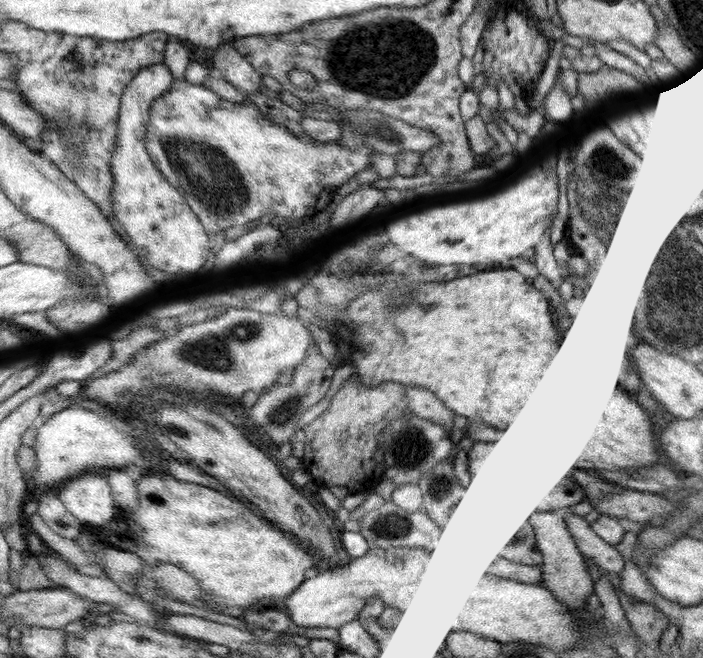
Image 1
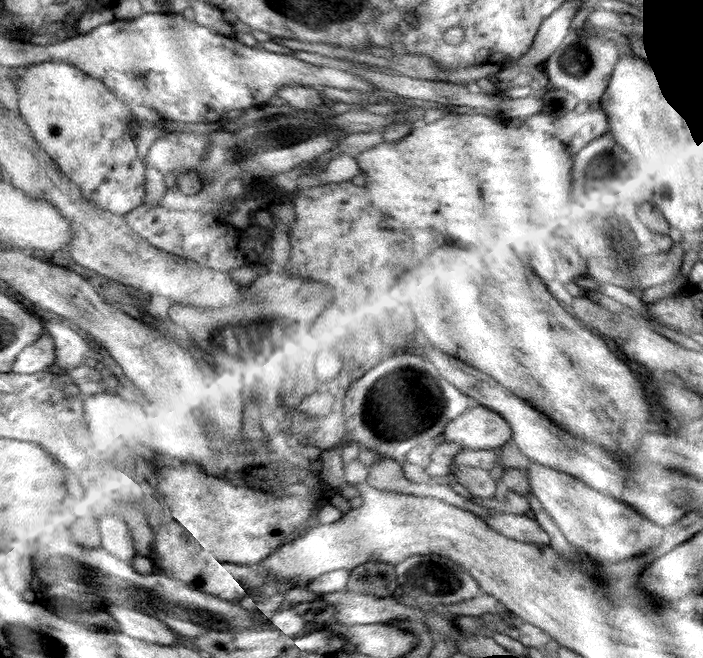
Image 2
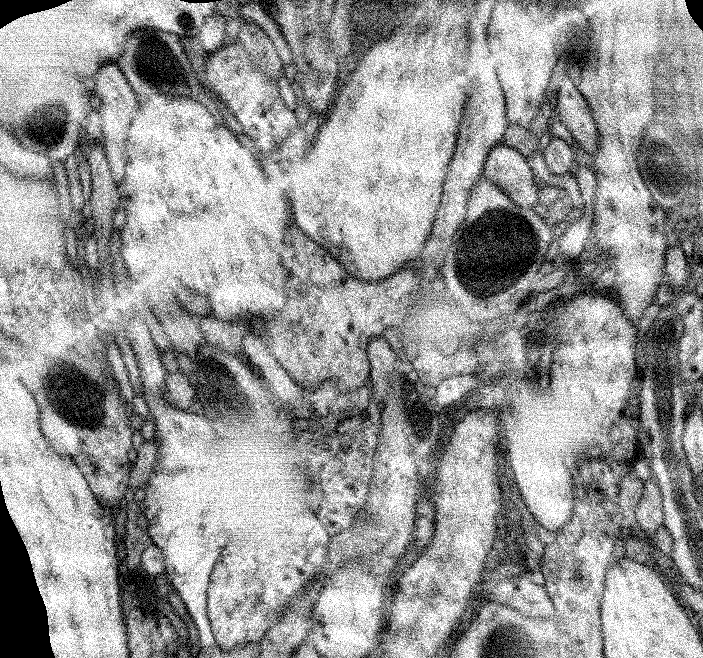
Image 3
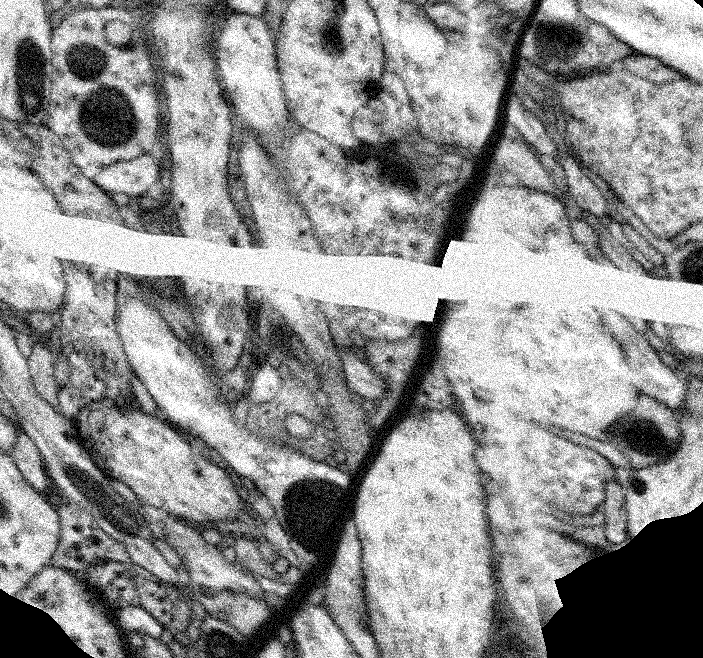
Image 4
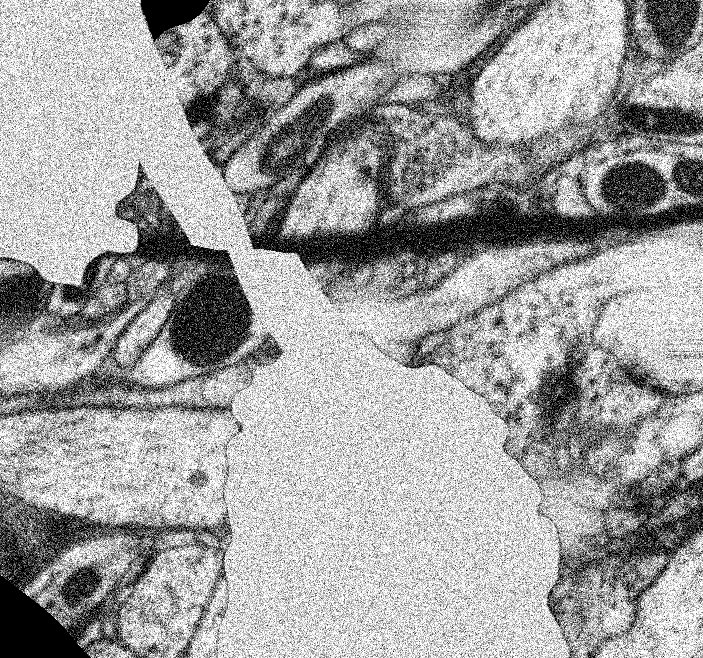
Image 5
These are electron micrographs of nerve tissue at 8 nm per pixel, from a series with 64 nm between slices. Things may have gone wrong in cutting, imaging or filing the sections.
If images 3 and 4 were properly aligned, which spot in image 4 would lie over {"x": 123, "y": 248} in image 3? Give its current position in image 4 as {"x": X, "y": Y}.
{"x": 565, "y": 211}

